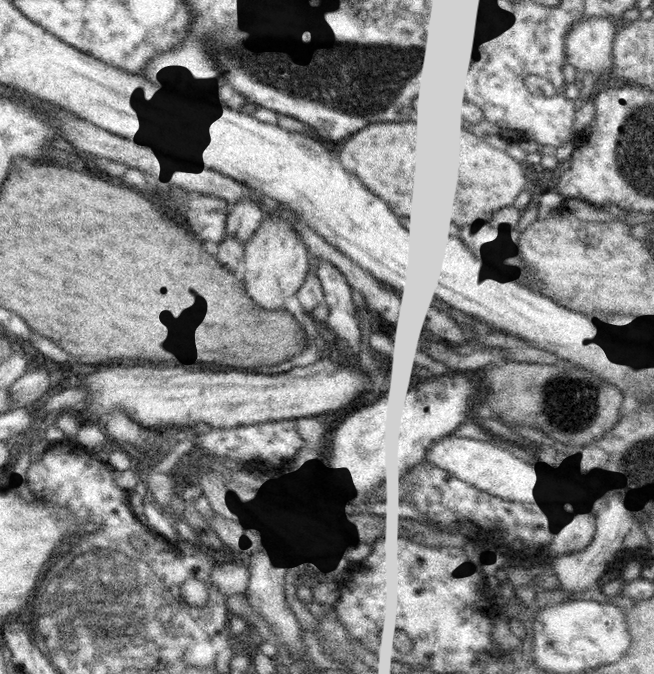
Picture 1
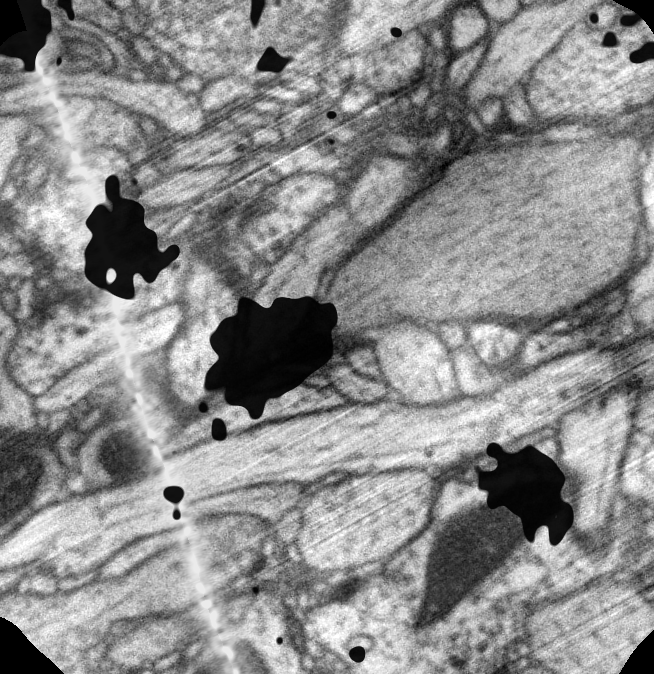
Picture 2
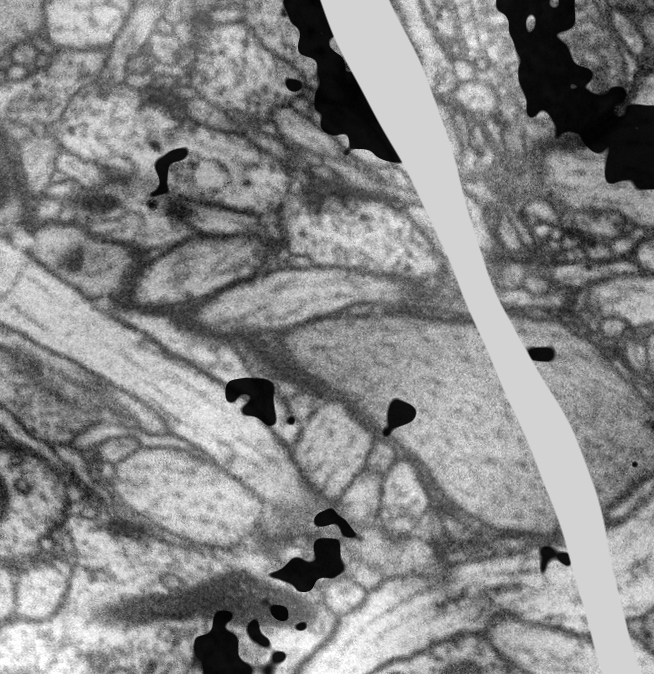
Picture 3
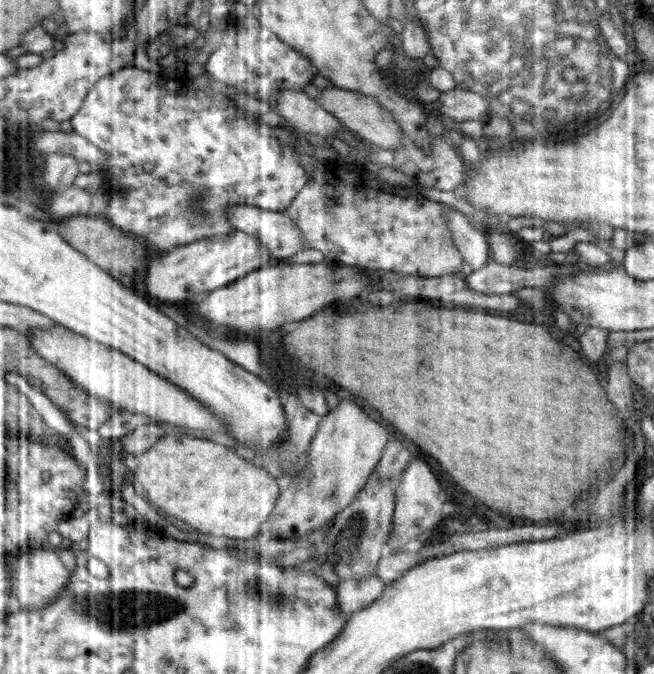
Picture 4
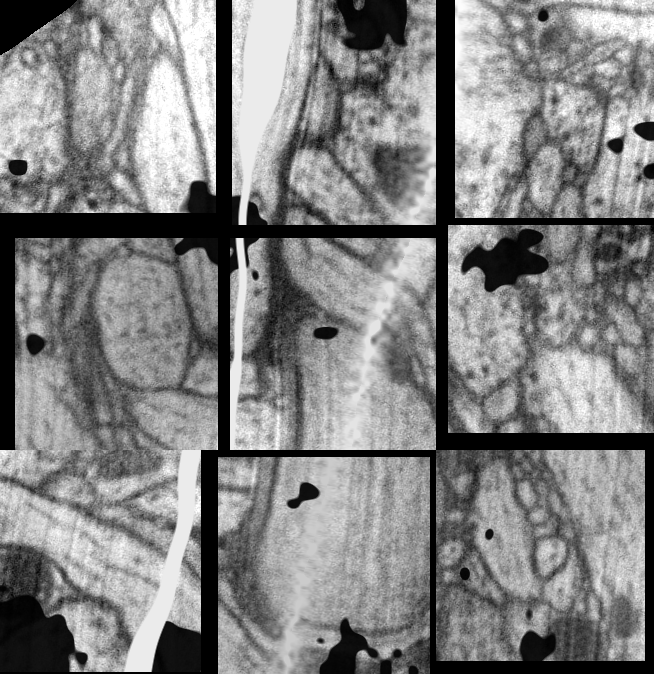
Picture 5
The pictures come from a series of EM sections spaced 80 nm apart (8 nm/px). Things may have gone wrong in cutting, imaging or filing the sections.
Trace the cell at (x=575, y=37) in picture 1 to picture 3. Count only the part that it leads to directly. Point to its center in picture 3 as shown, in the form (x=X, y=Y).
(x=40, y=587)

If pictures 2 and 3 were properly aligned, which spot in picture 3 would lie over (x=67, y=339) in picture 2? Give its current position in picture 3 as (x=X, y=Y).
(x=142, y=139)

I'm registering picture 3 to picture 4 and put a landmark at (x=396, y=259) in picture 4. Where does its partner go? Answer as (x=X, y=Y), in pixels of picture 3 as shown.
(x=380, y=265)

